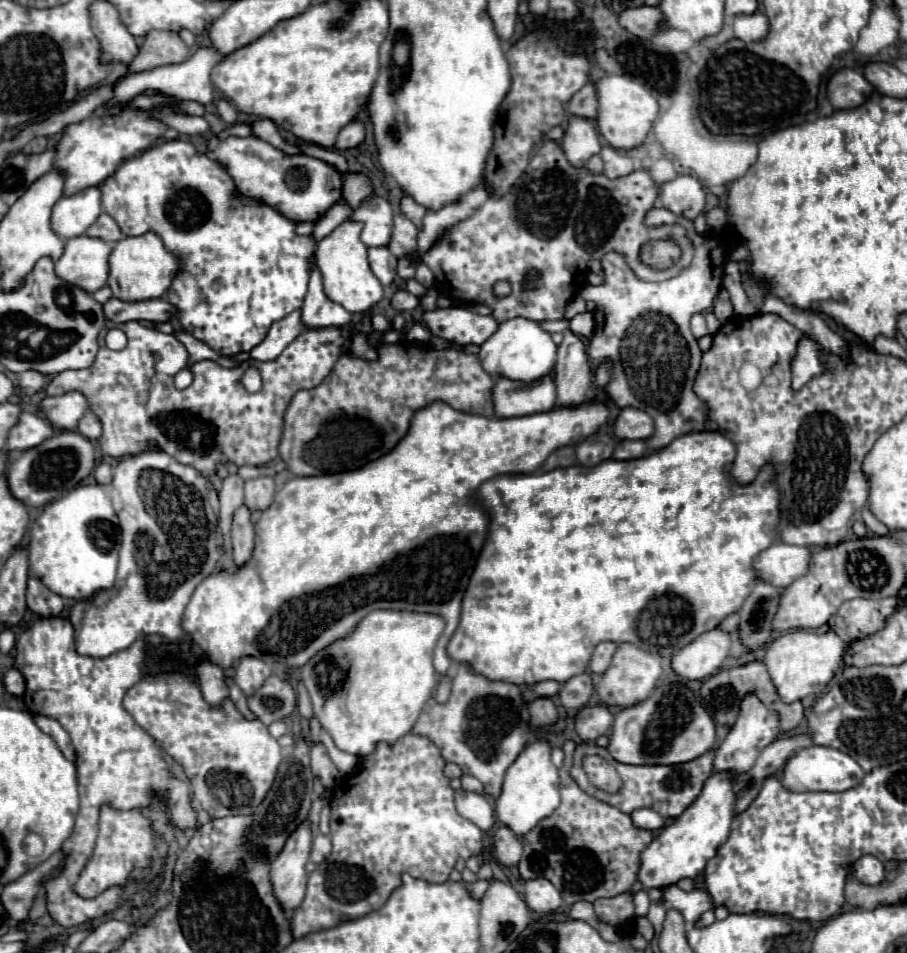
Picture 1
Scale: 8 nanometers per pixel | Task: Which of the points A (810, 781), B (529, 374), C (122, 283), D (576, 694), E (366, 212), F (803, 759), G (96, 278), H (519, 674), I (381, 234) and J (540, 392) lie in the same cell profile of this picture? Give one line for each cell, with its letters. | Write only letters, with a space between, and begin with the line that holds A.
A F
B
C
D
E I
G
H
J

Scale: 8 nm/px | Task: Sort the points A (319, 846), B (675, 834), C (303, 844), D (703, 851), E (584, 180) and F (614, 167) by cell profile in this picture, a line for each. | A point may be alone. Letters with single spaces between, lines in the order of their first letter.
A
B D
C
E
F

